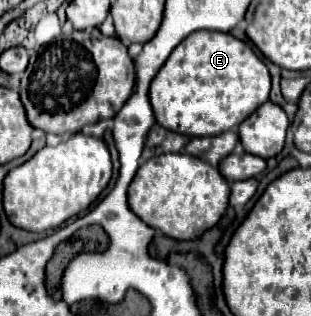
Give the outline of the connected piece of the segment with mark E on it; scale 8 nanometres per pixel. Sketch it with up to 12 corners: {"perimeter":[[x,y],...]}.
{"perimeter":[[200,30],[150,82],[158,124],[214,136],[270,94],[232,34]]}

